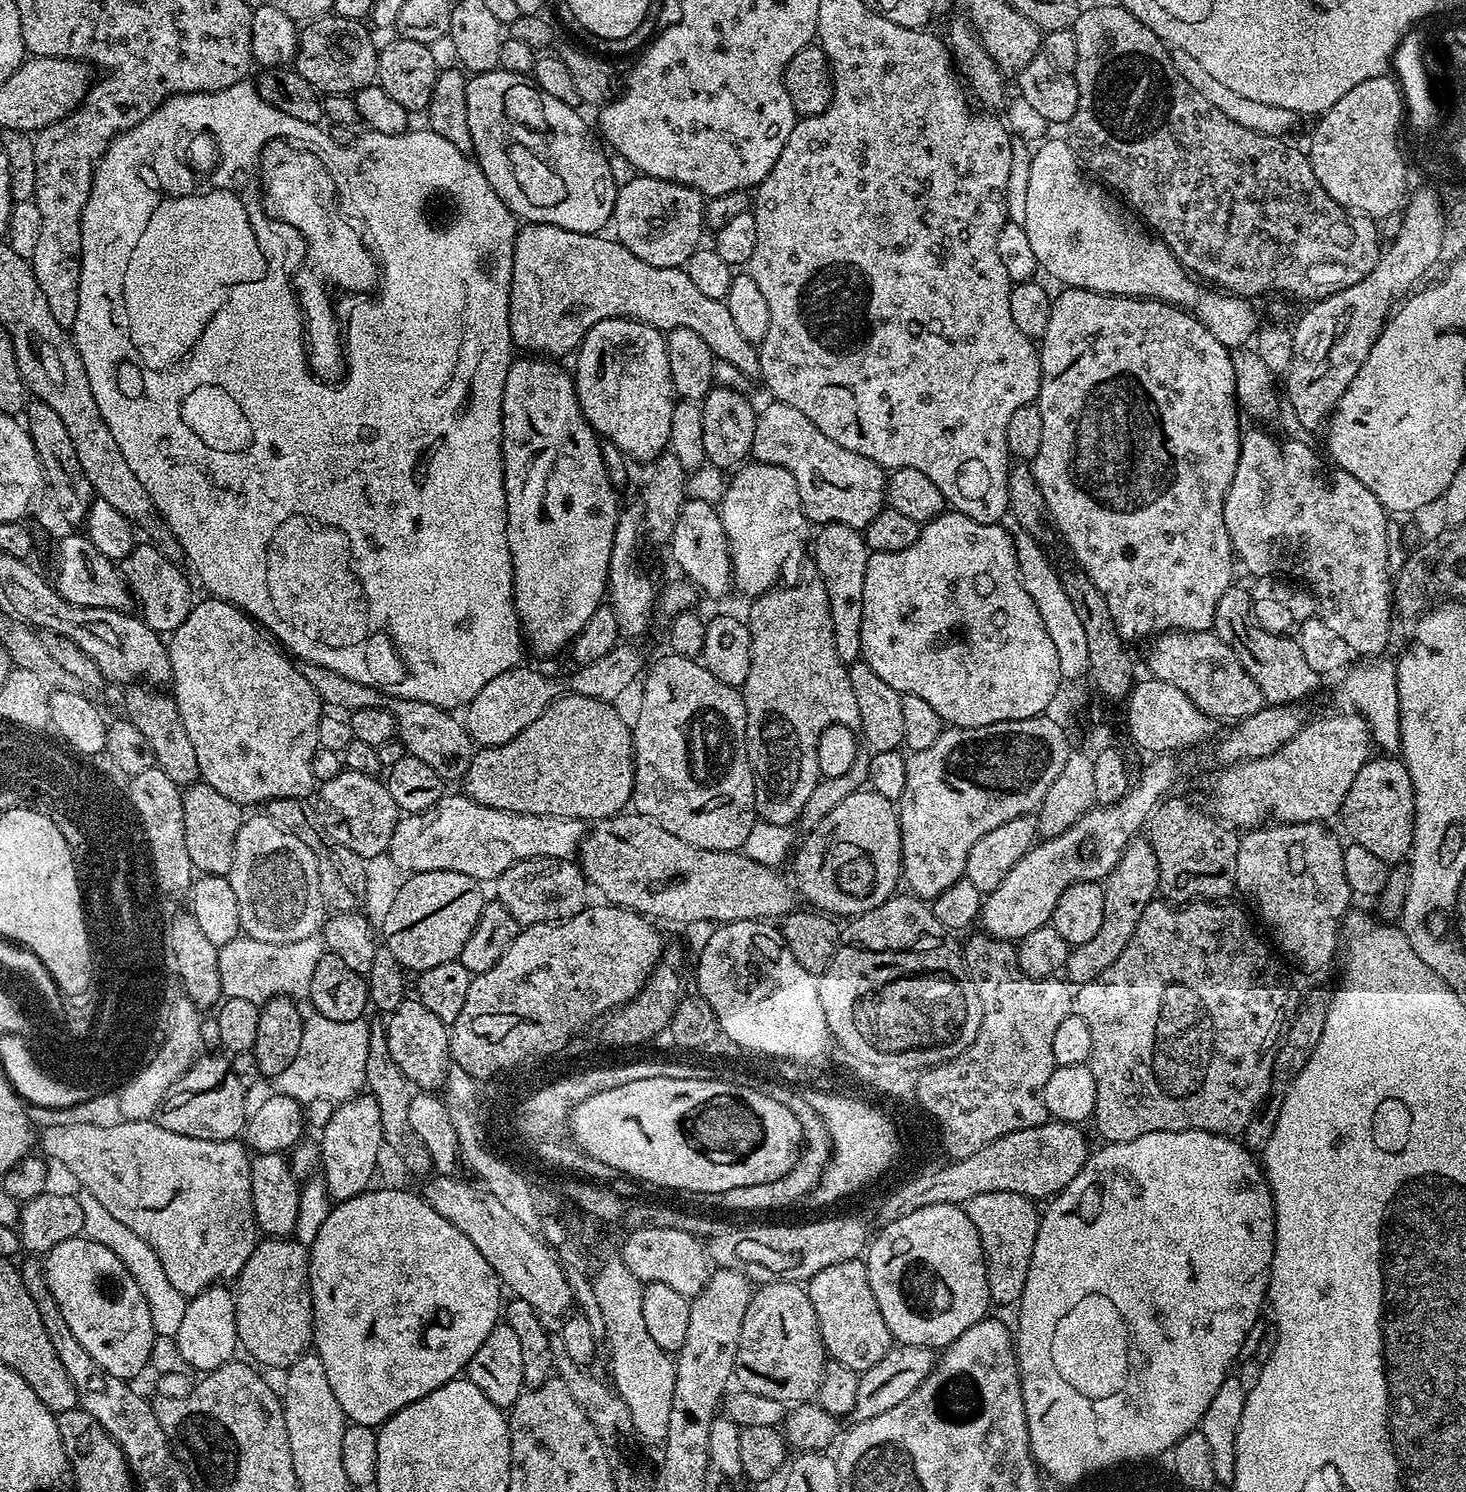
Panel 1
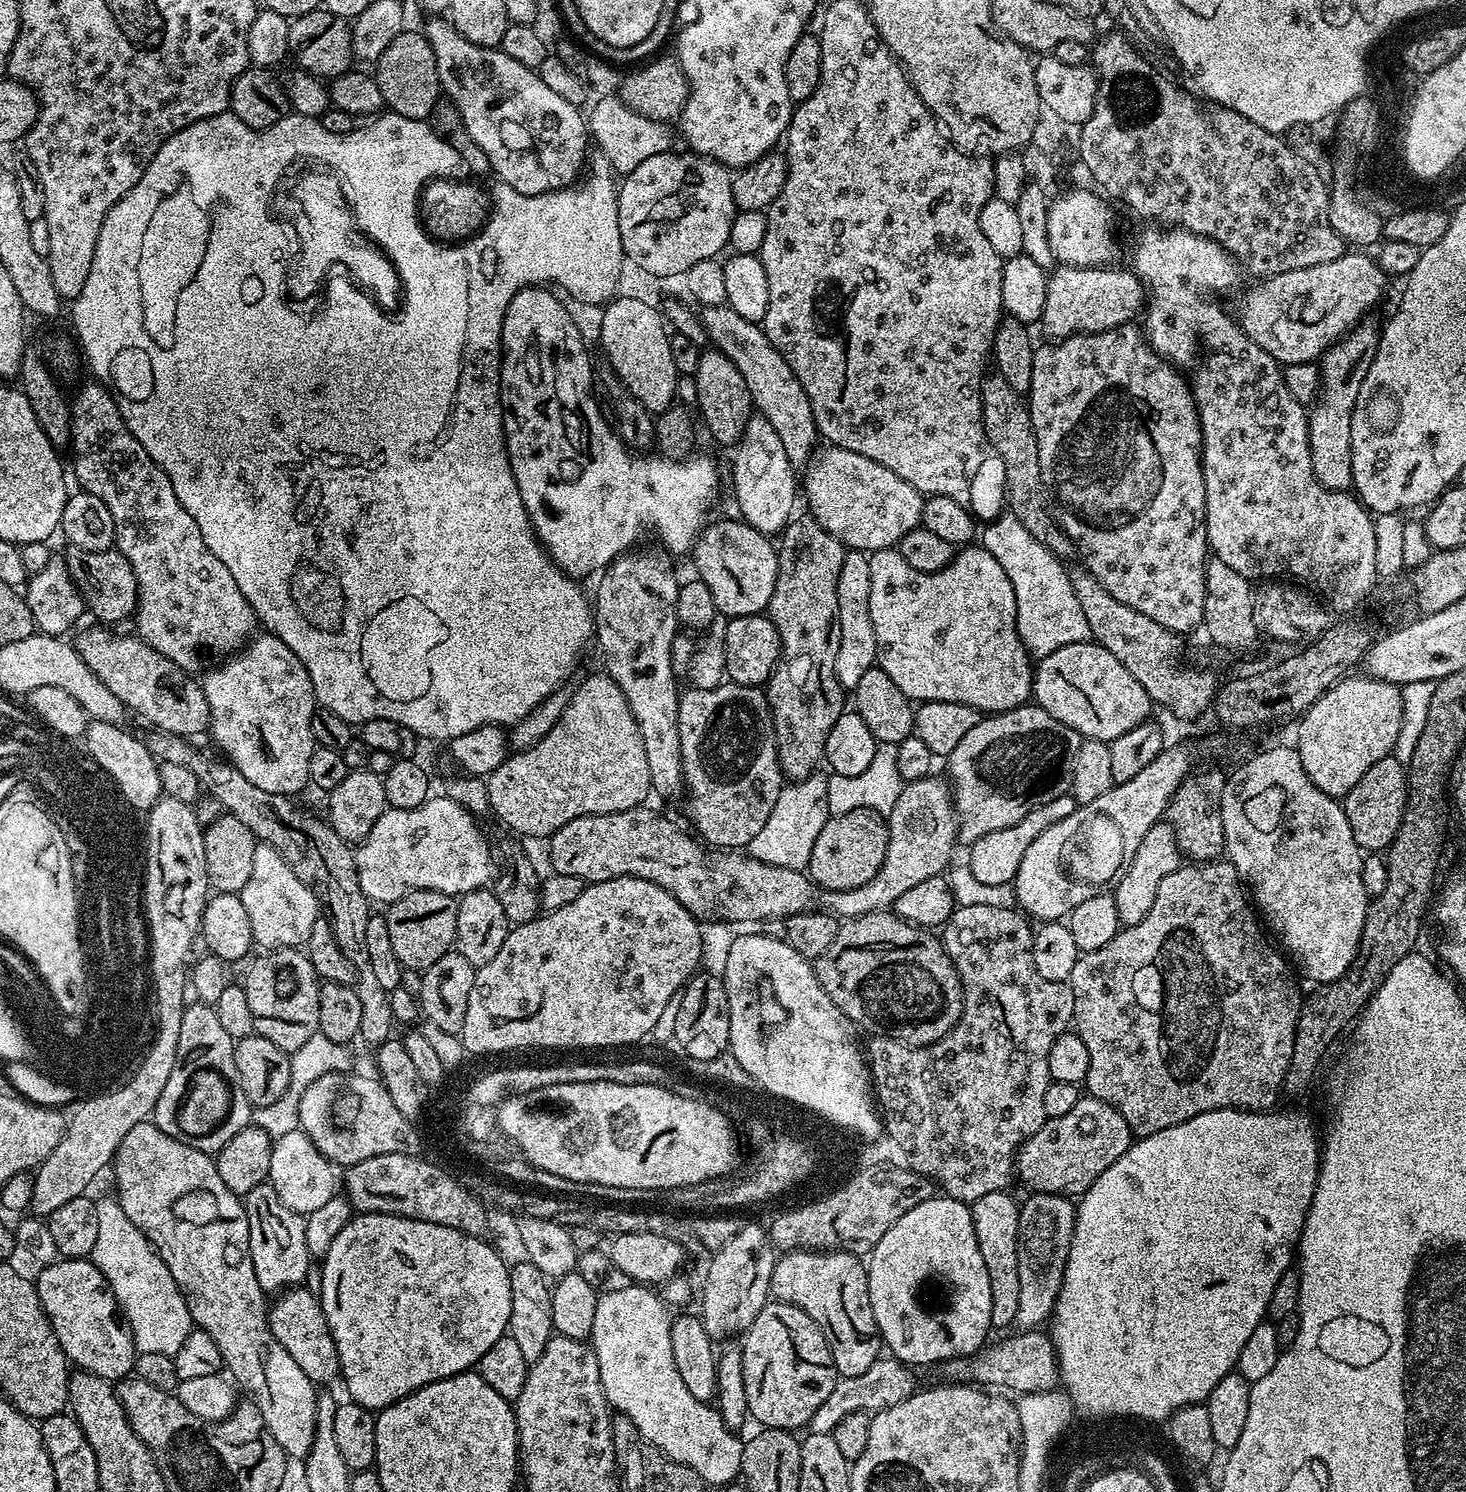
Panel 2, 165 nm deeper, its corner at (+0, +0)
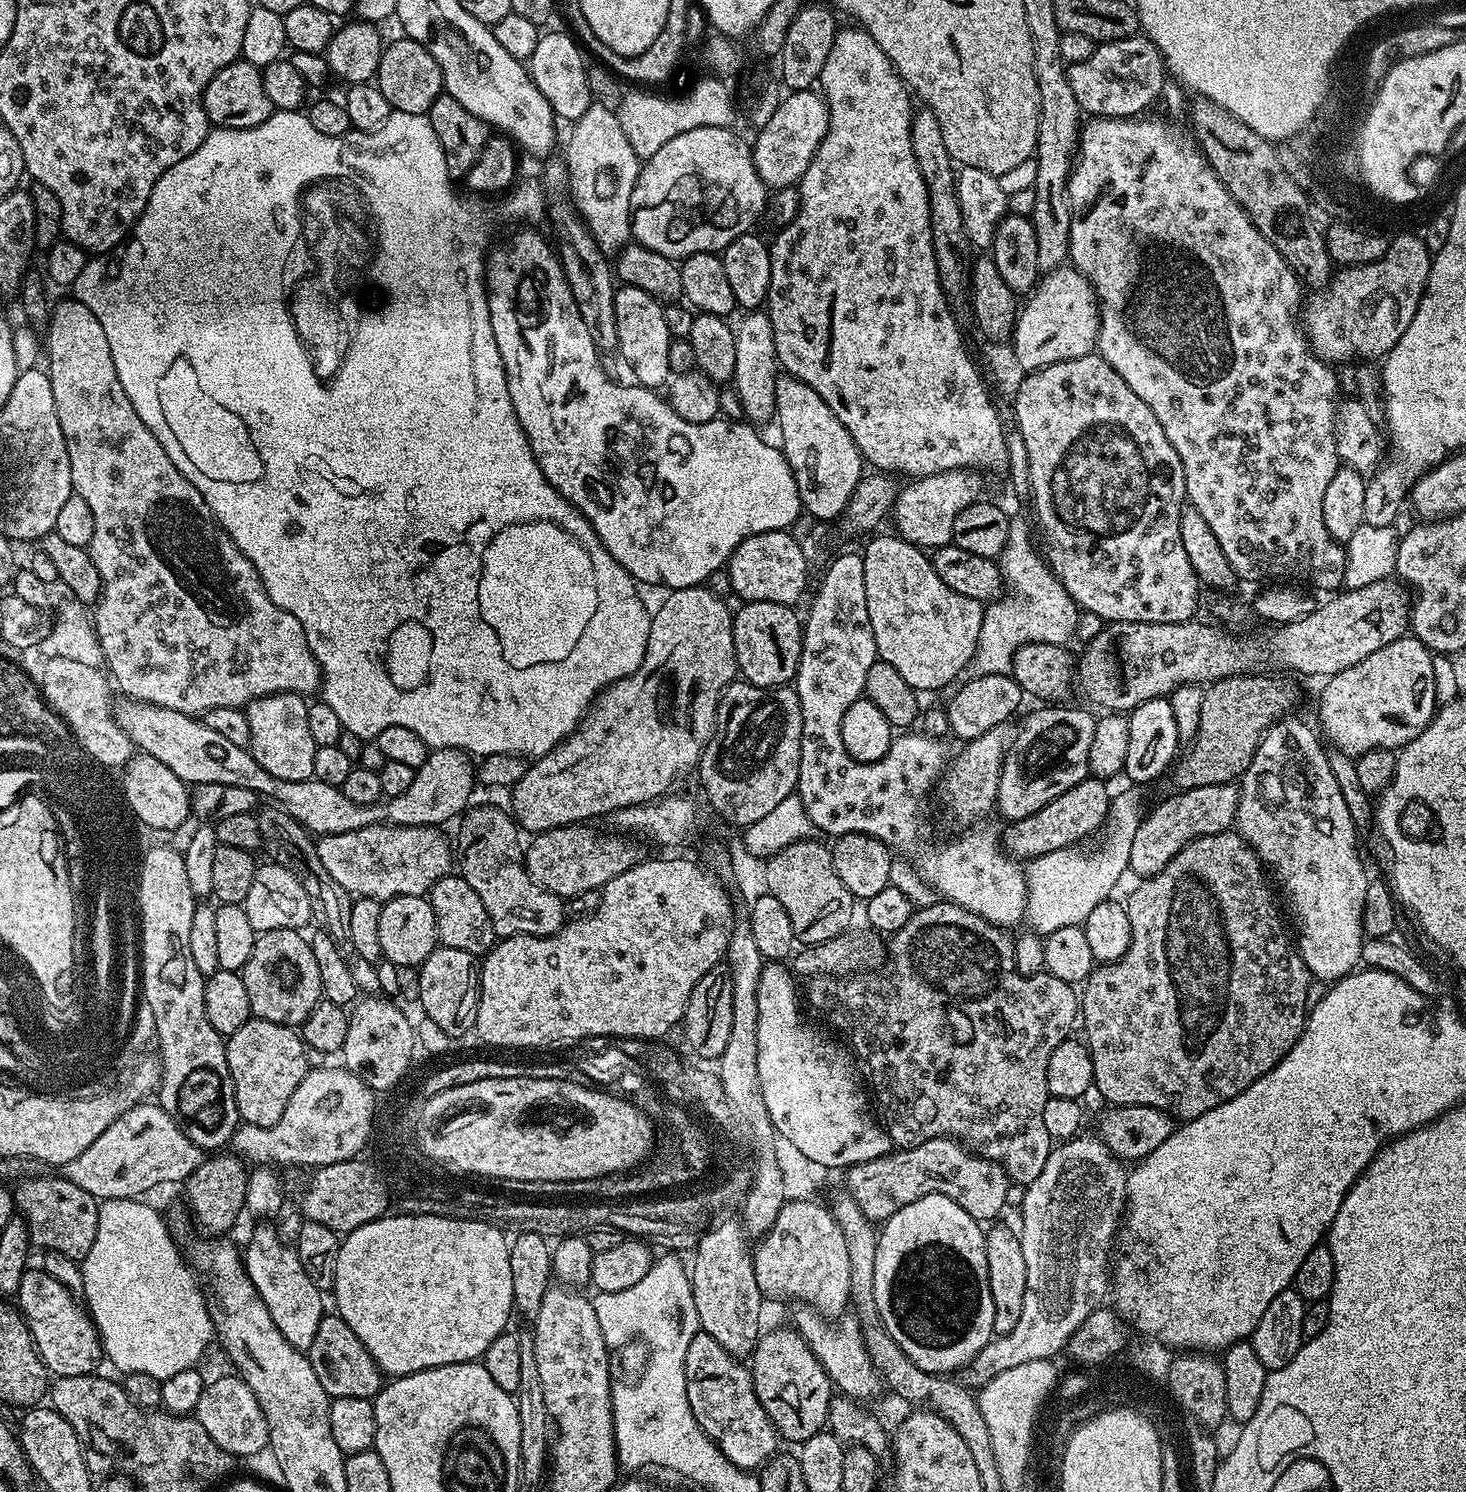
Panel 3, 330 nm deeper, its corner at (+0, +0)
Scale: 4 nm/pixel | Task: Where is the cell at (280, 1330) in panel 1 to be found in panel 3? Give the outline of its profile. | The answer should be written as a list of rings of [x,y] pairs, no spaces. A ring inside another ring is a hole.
[[[325,1314],[321,1318],[318,1334],[314,1334],[314,1342],[308,1347],[306,1355],[323,1389],[331,1398],[345,1396],[372,1400],[382,1387],[380,1367],[370,1358],[366,1346],[358,1342],[358,1334],[354,1334],[354,1330],[350,1330],[350,1326],[346,1326],[338,1314]]]

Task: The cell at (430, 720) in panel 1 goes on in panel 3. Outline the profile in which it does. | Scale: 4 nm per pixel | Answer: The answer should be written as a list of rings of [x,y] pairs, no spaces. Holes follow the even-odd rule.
[[[480,804],[477,808],[469,807],[463,813],[460,824],[460,848],[458,844],[458,872],[478,898],[482,898],[482,906],[486,906],[486,914],[490,914],[490,922],[494,926],[497,937],[505,936],[549,936],[558,929],[564,927],[565,901],[555,896],[550,890],[538,886],[528,873],[528,867],[524,864],[525,845],[520,845],[521,829],[515,819],[507,811],[495,808],[492,804]]]

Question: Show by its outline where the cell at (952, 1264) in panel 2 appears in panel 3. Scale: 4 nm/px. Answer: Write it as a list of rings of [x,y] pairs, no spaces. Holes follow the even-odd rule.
[[[942,1194],[902,1206],[879,1229],[874,1302],[890,1338],[926,1372],[952,1374],[955,1368],[963,1369],[994,1338],[985,1235],[958,1202]]]

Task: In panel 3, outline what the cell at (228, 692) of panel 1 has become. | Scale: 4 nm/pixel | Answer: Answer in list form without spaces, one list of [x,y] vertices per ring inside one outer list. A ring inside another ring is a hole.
[[[276,692],[273,696],[263,696],[252,700],[246,706],[252,743],[250,751],[252,757],[275,778],[288,779],[290,782],[310,780],[314,777],[314,754],[317,746],[314,738],[310,738],[310,726],[306,723],[309,701],[298,692]]]

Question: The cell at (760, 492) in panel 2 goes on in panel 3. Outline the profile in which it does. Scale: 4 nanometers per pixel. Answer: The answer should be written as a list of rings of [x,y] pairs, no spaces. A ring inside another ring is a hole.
[[[752,310],[739,325],[735,325],[736,345],[734,346],[734,374],[736,396],[740,399],[740,408],[744,411],[743,419],[753,425],[761,426],[771,421],[776,414],[776,377],[778,361],[774,346],[774,330],[767,311]]]

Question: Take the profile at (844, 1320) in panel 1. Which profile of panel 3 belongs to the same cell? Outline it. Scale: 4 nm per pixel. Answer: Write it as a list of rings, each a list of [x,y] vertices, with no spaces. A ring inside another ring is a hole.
[[[815,1199],[794,1200],[784,1204],[778,1210],[770,1230],[759,1237],[752,1254],[754,1278],[758,1278],[758,1290],[766,1298],[776,1300],[800,1298],[800,1302],[815,1308],[821,1315],[836,1316],[844,1306],[849,1305],[850,1261],[846,1241],[839,1229],[839,1223],[832,1217],[831,1211]]]

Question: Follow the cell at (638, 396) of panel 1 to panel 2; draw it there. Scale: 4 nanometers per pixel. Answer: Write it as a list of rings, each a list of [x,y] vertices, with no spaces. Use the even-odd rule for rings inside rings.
[[[636,296],[613,299],[600,316],[600,344],[604,347],[607,367],[616,371],[625,389],[646,406],[646,410],[659,414],[671,408],[676,395],[674,354],[670,354],[670,332],[663,315],[652,304]]]

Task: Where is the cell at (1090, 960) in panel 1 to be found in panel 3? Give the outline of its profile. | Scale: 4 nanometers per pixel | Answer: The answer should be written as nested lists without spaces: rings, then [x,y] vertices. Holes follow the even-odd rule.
[[[1235,783],[1231,784],[1215,784],[1214,786],[1198,786],[1197,788],[1185,788],[1183,790],[1177,791],[1175,793],[1177,796],[1168,796],[1164,801],[1161,802],[1160,805],[1157,806],[1156,809],[1149,811],[1147,815],[1145,815],[1144,821],[1138,826],[1138,830],[1135,831],[1134,840],[1131,843],[1130,849],[1130,860],[1129,860],[1129,869],[1134,873],[1137,872],[1137,877],[1147,878],[1153,876],[1154,874],[1158,874],[1162,871],[1174,857],[1182,851],[1182,849],[1191,843],[1193,840],[1198,840],[1203,836],[1210,836],[1217,834],[1219,832],[1227,831],[1234,823],[1236,818],[1236,811],[1238,810],[1238,798],[1240,797],[1239,787]]]

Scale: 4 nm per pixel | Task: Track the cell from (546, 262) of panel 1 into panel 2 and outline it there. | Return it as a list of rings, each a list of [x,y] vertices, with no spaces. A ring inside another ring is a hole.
[[[730,307],[704,308],[702,321],[711,347],[719,349],[734,366],[738,366],[738,374],[742,374],[746,390],[750,390],[753,409],[774,426],[778,438],[782,438],[786,458],[790,458],[793,466],[807,465],[818,441],[814,410],[810,410],[810,398],[806,398],[806,390],[802,390],[802,382],[798,382],[786,358],[778,354],[760,324],[742,318],[742,314],[734,314]]]

